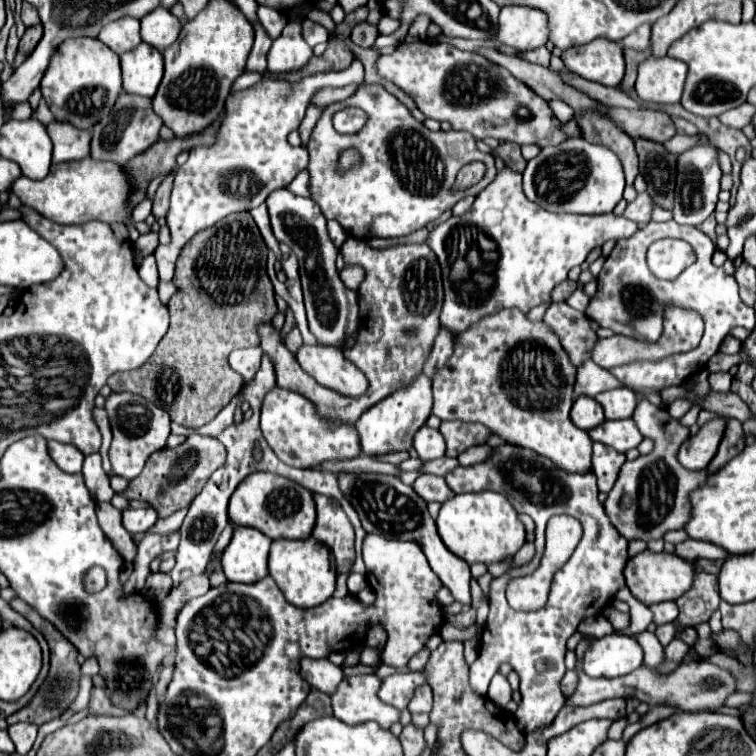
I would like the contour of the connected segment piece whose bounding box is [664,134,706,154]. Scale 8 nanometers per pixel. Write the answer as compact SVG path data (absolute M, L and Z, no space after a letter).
M676 134L676 136L672 136L668 142L664 142L664 148L666 148L668 152L672 152L672 154L680 154L680 152L692 148L694 144L698 144L698 140L704 140L704 142L706 142L704 136L698 138L698 136L682 136L682 134Z

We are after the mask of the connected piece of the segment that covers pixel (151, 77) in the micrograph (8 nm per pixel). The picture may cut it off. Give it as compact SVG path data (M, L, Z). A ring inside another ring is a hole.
M142 42L134 50L124 52L120 56L120 62L124 90L152 98L164 74L162 54L154 46Z

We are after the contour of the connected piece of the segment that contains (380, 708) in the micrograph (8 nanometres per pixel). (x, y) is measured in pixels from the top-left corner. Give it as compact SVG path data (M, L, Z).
M376 674L344 678L336 694L332 694L334 716L350 726L372 720L388 730L400 720L400 710L384 704L378 698L380 684L382 682Z

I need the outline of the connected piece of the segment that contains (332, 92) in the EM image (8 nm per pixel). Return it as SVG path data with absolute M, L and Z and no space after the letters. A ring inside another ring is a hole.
M354 84L344 86L344 88L322 88L322 90L318 90L318 92L312 96L310 104L318 106L318 108L324 108L324 106L328 106L328 104L332 104L332 102L346 100L348 96L352 96L354 90L356 90Z

